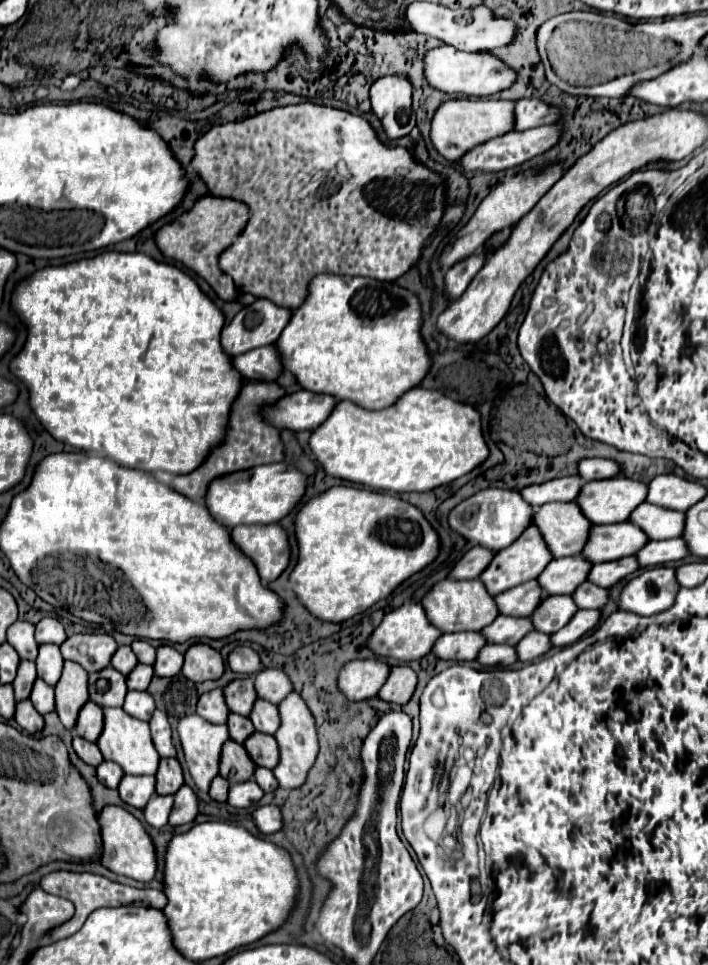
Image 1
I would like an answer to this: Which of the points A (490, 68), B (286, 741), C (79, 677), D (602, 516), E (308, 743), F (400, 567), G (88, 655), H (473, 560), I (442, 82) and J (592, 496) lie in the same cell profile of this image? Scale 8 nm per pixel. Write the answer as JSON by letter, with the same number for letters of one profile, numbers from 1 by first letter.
{"A":1,"B":2,"C":3,"D":4,"E":2,"F":5,"G":6,"H":7,"I":1,"J":4}

